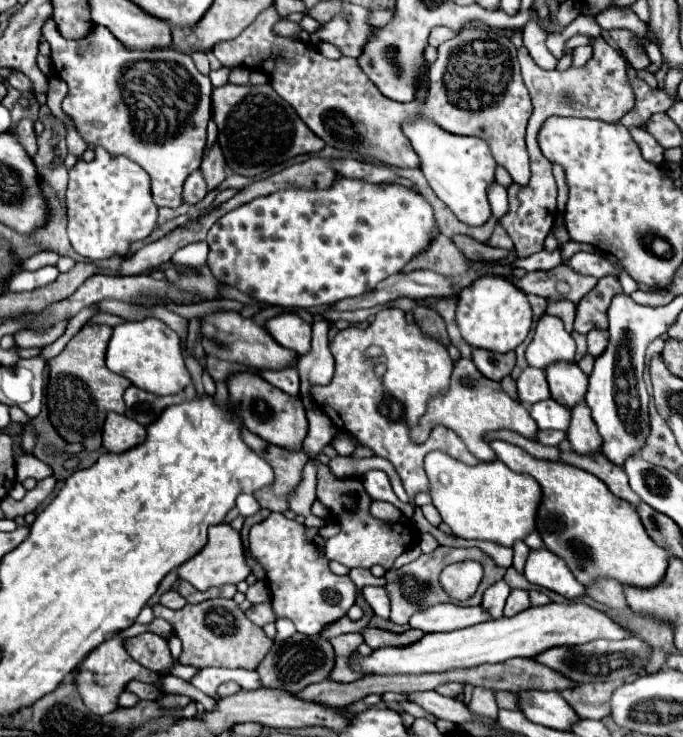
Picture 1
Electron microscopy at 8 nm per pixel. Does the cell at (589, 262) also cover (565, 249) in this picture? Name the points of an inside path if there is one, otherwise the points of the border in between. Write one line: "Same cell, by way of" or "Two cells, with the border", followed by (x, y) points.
Two cells, with the border (567, 262), (568, 260), (570, 260), (570, 258), (572, 258), (572, 256), (574, 256), (574, 254), (577, 254), (578, 252), (594, 250)

